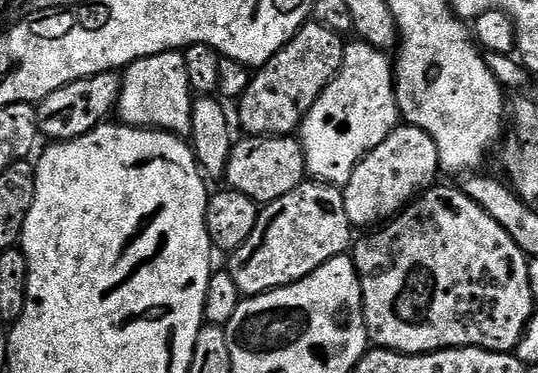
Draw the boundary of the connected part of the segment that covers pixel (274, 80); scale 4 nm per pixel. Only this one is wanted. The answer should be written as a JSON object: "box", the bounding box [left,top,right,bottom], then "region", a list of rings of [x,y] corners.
{"box":[238,21,345,135],"region":[[[309,21],[271,61],[253,74],[246,93],[238,100],[241,132],[248,135],[292,135],[299,132],[306,113],[318,101],[328,83],[338,73],[345,40],[315,21]]]}

